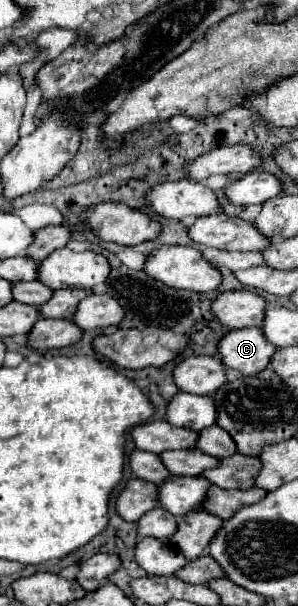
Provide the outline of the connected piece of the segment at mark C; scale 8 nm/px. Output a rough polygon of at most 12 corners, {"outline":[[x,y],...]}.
{"outline":[[262,329],[228,331],[218,353],[228,369],[256,375],[276,347]]}

